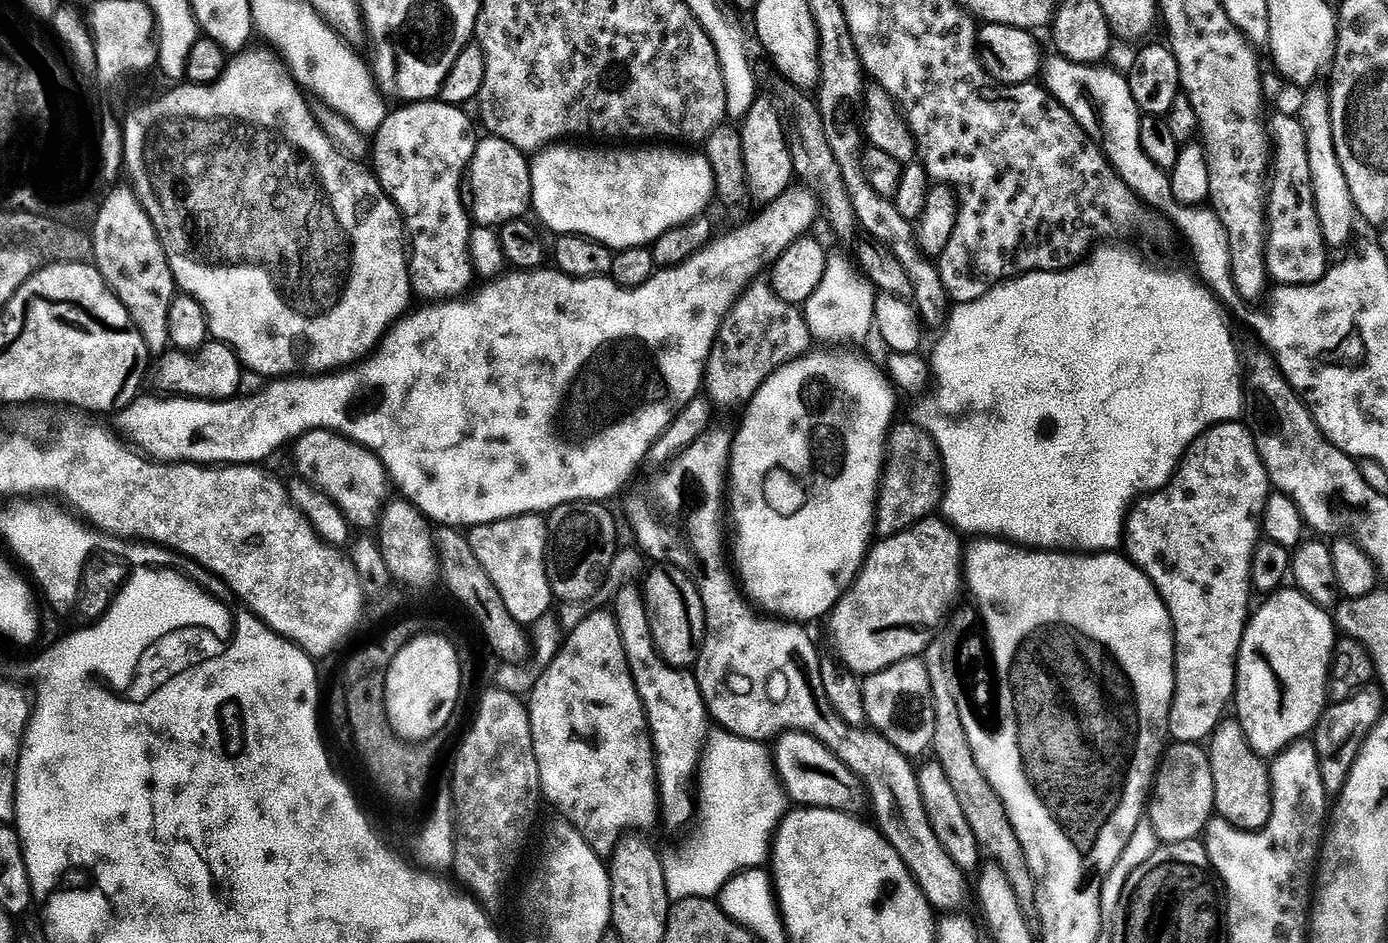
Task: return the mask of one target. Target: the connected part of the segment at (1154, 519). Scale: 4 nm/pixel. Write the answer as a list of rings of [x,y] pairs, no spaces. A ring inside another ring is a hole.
[[[1225,422],[1214,424],[1211,428],[1205,428],[1199,436],[1193,440],[1187,452],[1184,453],[1180,467],[1172,475],[1170,483],[1163,488],[1157,489],[1153,496],[1142,501],[1138,510],[1138,516],[1129,515],[1126,520],[1126,555],[1137,568],[1146,573],[1152,579],[1152,585],[1160,592],[1164,599],[1164,605],[1172,619],[1172,635],[1176,641],[1176,689],[1172,695],[1172,709],[1167,718],[1170,725],[1170,736],[1172,740],[1183,744],[1200,744],[1207,741],[1219,726],[1220,721],[1225,719],[1227,710],[1233,703],[1236,695],[1236,659],[1240,653],[1240,643],[1244,637],[1244,627],[1250,619],[1250,607],[1248,599],[1254,595],[1252,587],[1252,575],[1250,574],[1250,562],[1252,551],[1256,548],[1262,536],[1262,517],[1264,507],[1270,495],[1270,481],[1268,471],[1258,454],[1256,437],[1253,429],[1244,425],[1244,422]]]

